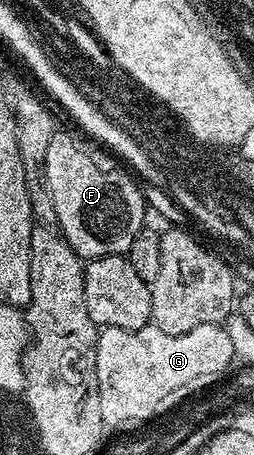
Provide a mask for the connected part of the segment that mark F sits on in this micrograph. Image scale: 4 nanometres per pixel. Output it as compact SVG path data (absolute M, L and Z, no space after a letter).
M64 129L57 130L56 135L51 138L47 148L44 182L50 185L51 198L54 200L57 213L55 226L70 245L70 249L74 249L74 253L85 261L101 259L107 255L127 256L130 245L134 245L134 237L138 237L138 233L146 226L146 219L144 219L145 194L141 184L127 170L124 171L107 171L106 168L99 167L64 132Z

